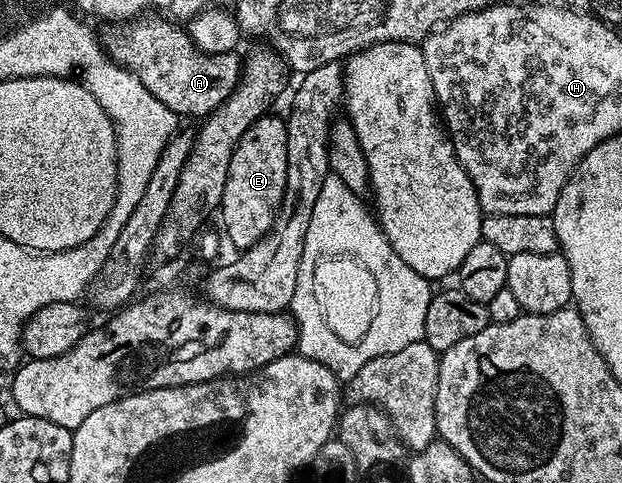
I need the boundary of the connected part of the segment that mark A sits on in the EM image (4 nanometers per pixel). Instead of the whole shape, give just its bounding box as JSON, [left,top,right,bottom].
[100,16,243,120]

